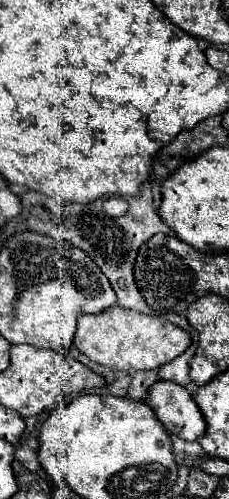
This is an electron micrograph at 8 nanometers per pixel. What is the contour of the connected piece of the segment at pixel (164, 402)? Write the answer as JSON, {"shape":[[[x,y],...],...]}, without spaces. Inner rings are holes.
{"shape":[[[158,379],[150,385],[146,403],[172,435],[186,441],[196,441],[204,435],[206,423],[192,395],[182,385]]]}

